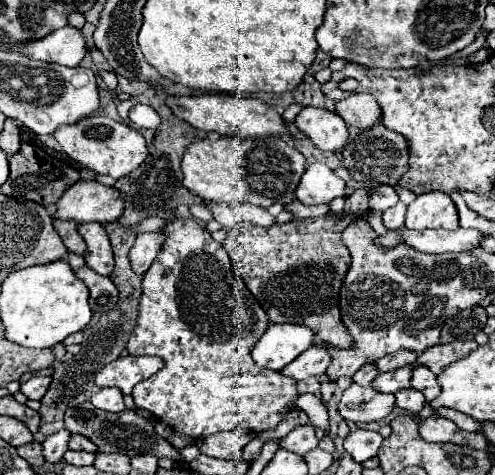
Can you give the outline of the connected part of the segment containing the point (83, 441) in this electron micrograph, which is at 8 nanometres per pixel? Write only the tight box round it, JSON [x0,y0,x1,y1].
[70,434,96,452]

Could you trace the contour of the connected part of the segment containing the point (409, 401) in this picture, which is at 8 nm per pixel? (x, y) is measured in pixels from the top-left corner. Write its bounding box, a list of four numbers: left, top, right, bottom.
[394,388,424,414]

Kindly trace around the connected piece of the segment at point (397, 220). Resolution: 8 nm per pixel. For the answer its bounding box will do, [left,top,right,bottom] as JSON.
[382,202,406,230]

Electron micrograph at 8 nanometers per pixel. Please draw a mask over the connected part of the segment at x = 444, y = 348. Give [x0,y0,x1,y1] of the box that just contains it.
[416,340,478,374]

